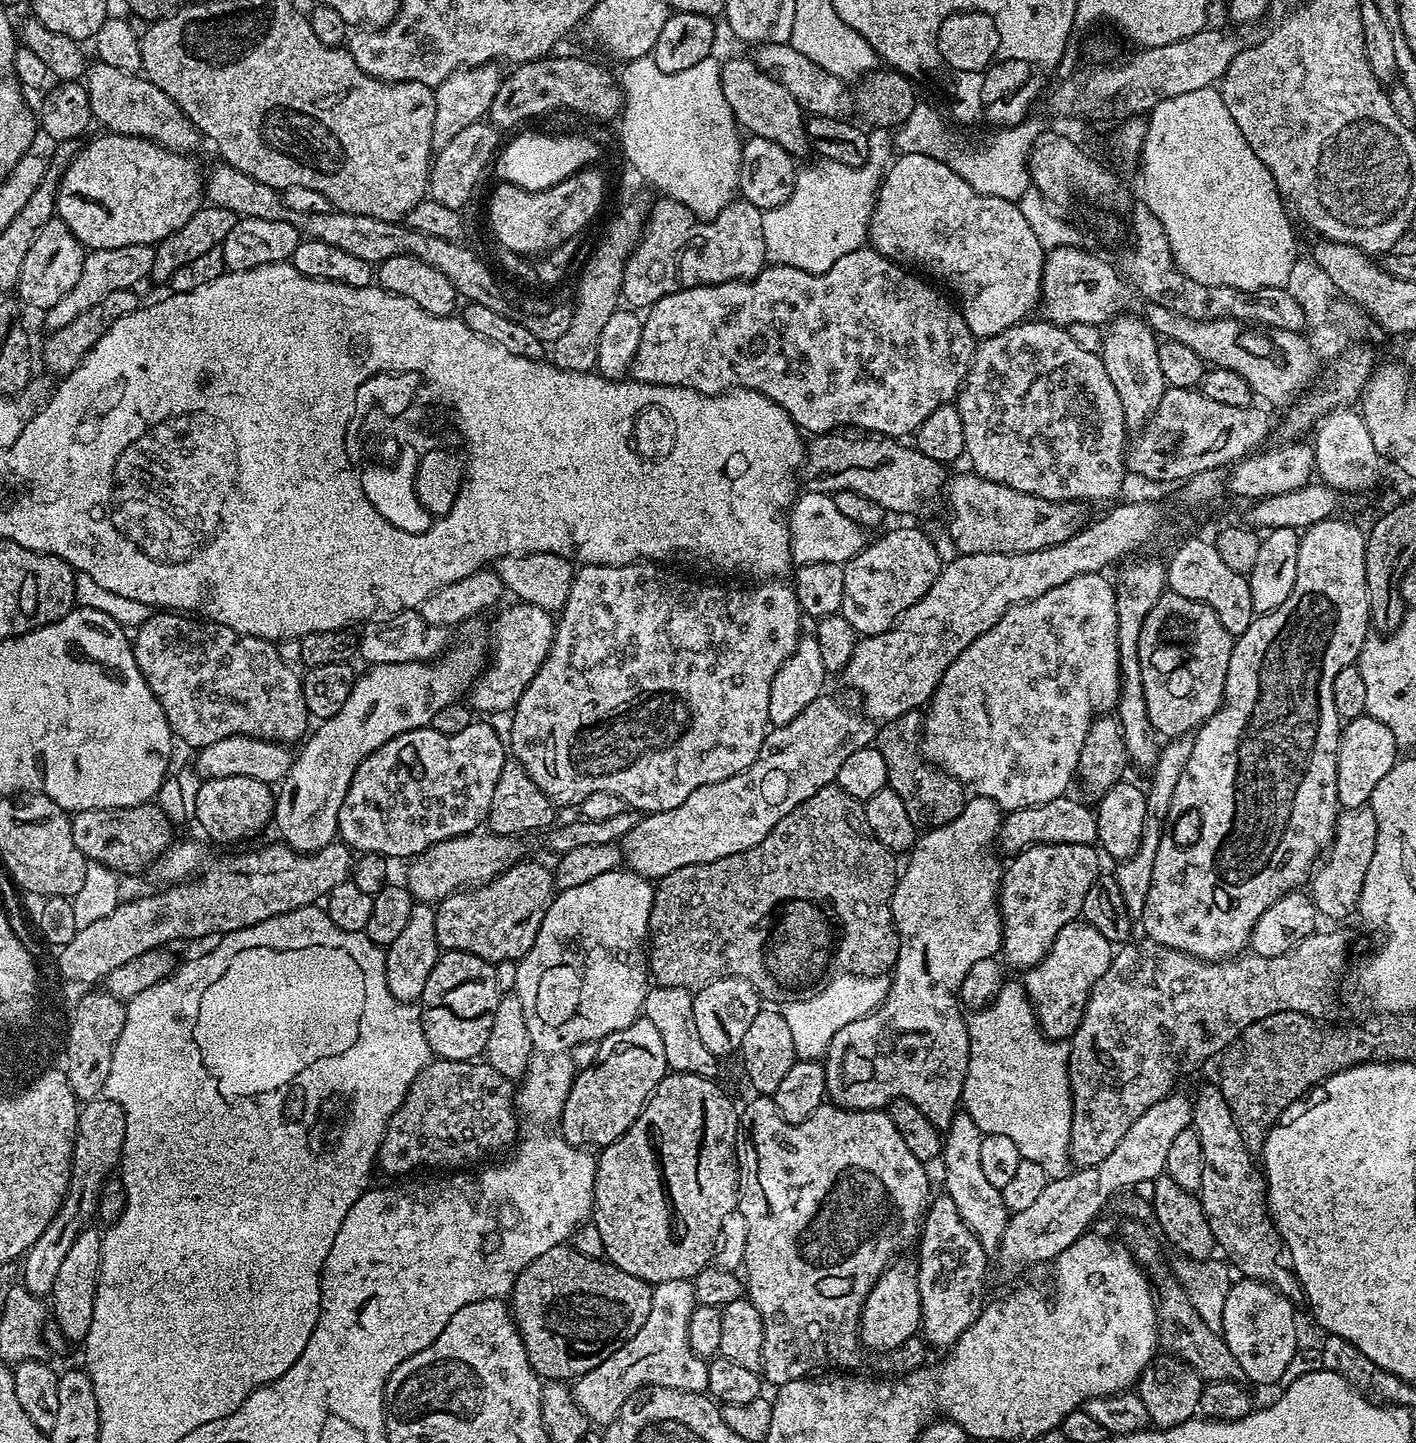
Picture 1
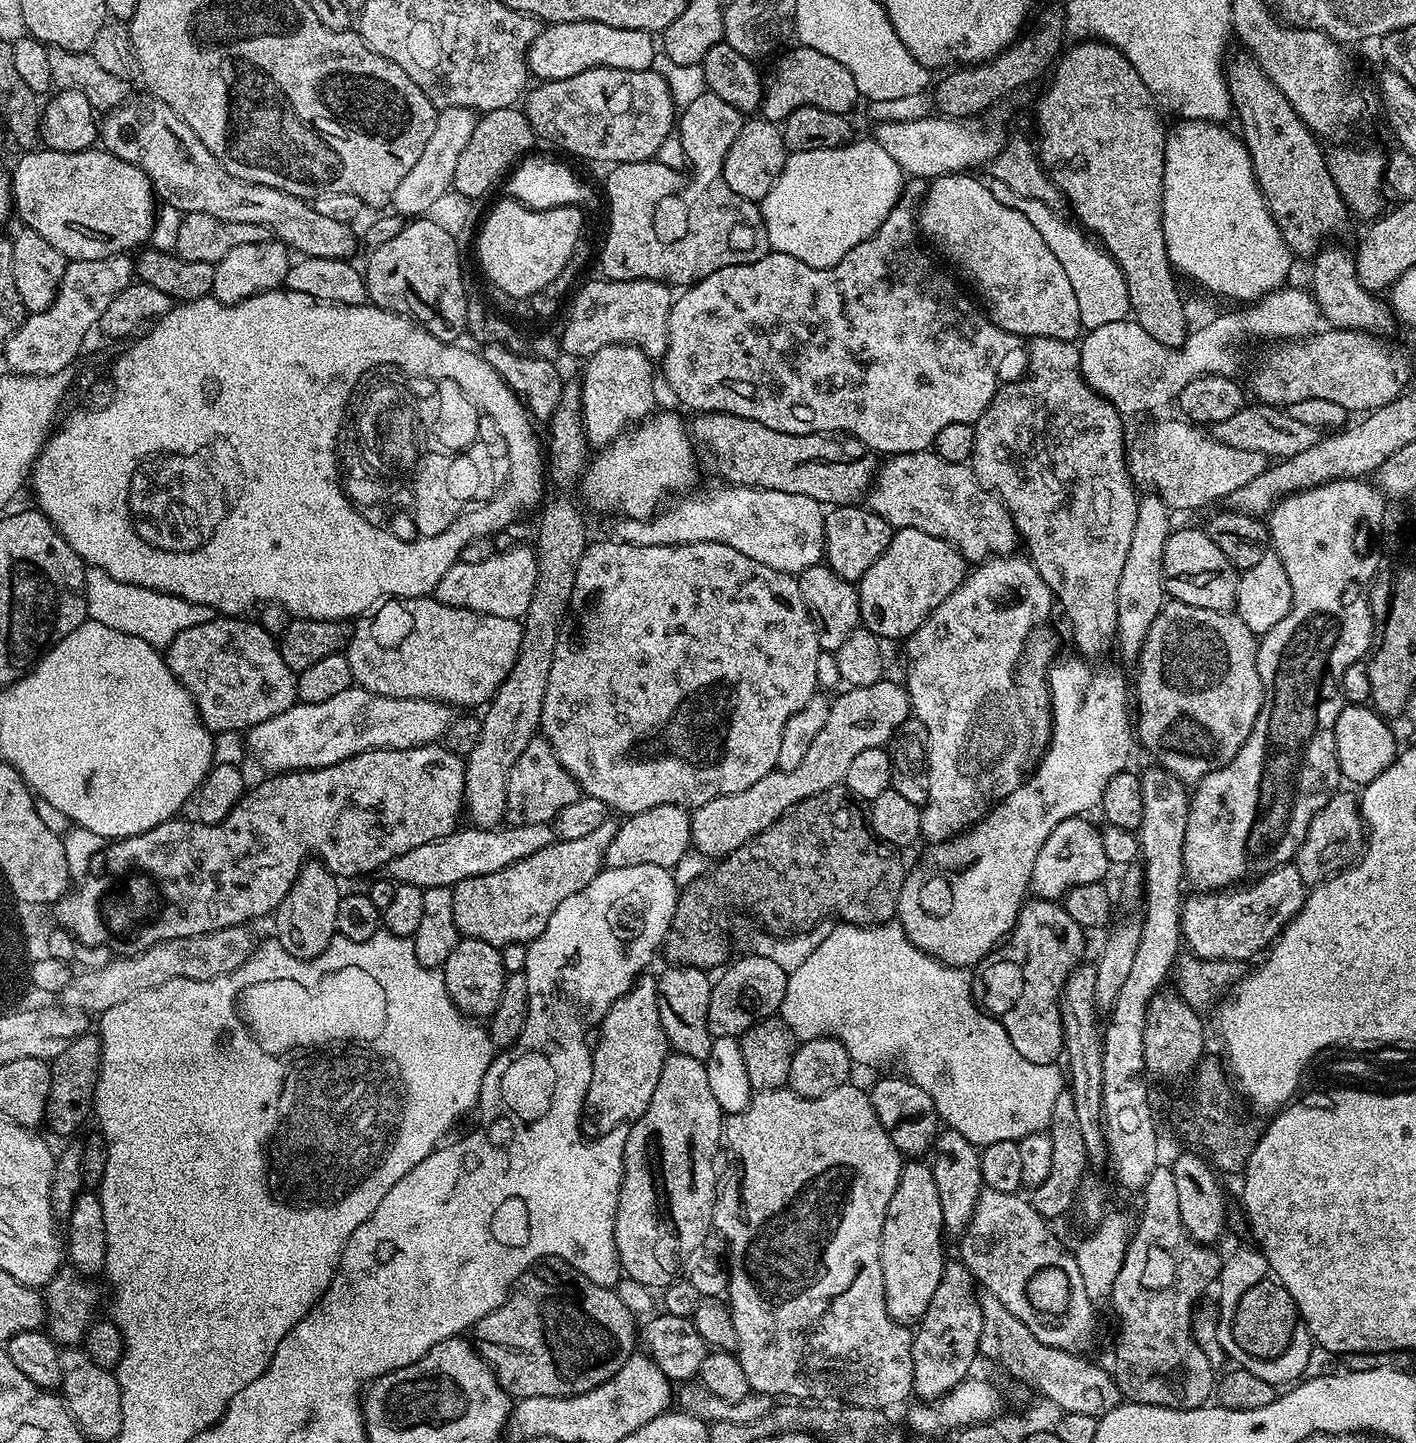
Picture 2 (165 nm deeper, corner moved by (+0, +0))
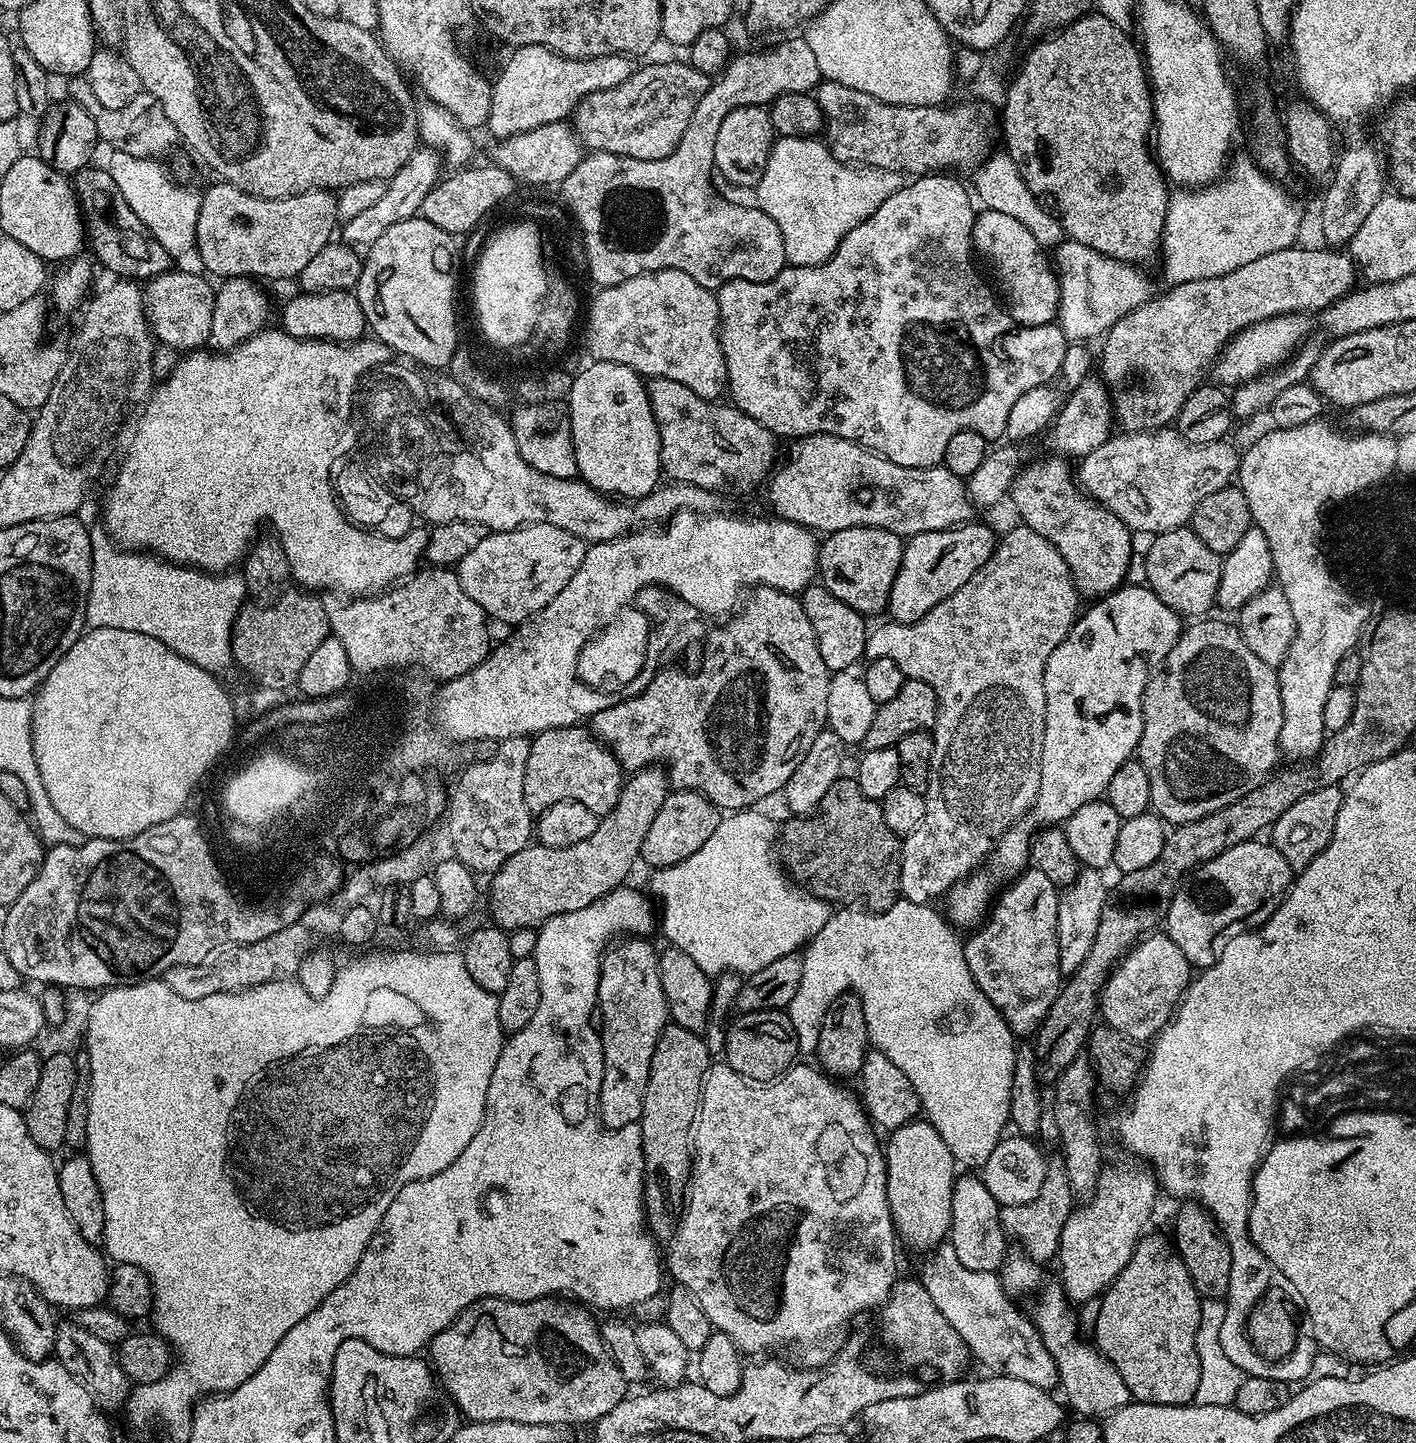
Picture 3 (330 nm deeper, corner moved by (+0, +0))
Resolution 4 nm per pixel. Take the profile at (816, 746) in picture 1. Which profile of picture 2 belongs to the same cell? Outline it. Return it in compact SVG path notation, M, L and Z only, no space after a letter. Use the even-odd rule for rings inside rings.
M891 678L874 682L874 686L849 687L844 691L848 692L829 703L826 726L818 730L818 738L814 738L810 750L806 750L801 765L789 772L777 770L766 774L766 778L758 778L750 790L714 798L691 813L692 843L699 855L728 856L769 828L783 812L789 812L806 798L843 785L854 757L862 754L862 750L885 747L894 730L910 718L912 704L908 701L908 689L903 683L895 684Z

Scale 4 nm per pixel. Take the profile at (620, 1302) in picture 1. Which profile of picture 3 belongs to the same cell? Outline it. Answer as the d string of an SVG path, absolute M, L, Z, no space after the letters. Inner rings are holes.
M544 1296L541 1300L531 1300L530 1302L514 1302L498 1298L476 1300L465 1312L458 1314L458 1318L449 1328L442 1330L433 1338L426 1352L430 1357L430 1364L440 1387L456 1405L461 1417L467 1418L469 1421L480 1423L505 1420L506 1422L530 1422L531 1424L559 1424L561 1426L588 1424L587 1426L592 1426L597 1420L610 1414L610 1410L614 1410L614 1406L618 1406L618 1402L622 1402L625 1396L629 1395L630 1382L624 1377L622 1370L618 1370L614 1358L604 1344L600 1333L600 1324L591 1314L593 1315L587 1307L581 1306L571 1299L557 1298L556 1296Z

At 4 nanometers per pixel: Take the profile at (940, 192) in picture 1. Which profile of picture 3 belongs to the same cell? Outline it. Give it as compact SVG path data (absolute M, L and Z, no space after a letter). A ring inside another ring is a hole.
M984 208L977 211L972 246L986 259L992 260L996 267L996 276L1004 287L1004 296L1008 299L1006 311L1018 324L1042 326L1057 319L1060 311L1060 282L1058 273L1049 253L1041 248L1040 243L1022 226L1022 222L1002 214L998 210Z

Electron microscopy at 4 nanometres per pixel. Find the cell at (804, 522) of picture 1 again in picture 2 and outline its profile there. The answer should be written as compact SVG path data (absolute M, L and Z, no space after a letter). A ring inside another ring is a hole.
M720 484L718 488L712 488L709 492L688 492L682 495L679 495L675 500L676 502L672 503L667 507L665 505L658 513L650 516L646 520L636 520L630 518L622 518L618 520L618 524L616 526L616 532L614 532L615 537L620 539L624 543L634 544L634 545L674 545L674 544L692 544L694 541L714 541L714 542L722 542L724 545L734 546L734 550L738 550L742 554L746 554L746 558L754 558L754 562L762 562L762 566L770 566L770 570L782 570L783 572L790 572L793 574L799 574L801 572L805 572L807 568L810 566L814 566L815 564L821 563L824 560L824 513L825 509L820 505L814 498L806 498L806 494L786 494L782 490L766 490L765 488L741 488L739 485L726 485Z

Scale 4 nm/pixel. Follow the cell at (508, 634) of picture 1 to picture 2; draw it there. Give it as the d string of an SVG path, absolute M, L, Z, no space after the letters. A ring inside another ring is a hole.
M435 595L392 598L387 602L381 603L367 618L360 618L355 621L352 628L352 638L349 640L346 649L346 655L350 662L353 681L359 687L366 689L367 692L373 692L386 698L423 698L426 700L438 700L449 706L457 706L456 704L458 704L462 708L472 708L475 704L487 705L502 686L502 682L510 674L510 670L514 666L514 658L518 658L518 646L522 646L523 629L524 626L520 620L498 618L494 614L482 614L474 610L446 606L442 602L438 602Z

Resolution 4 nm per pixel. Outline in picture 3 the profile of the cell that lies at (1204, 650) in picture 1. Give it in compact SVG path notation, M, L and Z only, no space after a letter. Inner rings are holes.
M1200 618L1183 629L1174 642L1170 654L1166 654L1164 663L1158 671L1149 676L1148 685L1144 691L1142 702L1142 738L1138 749L1138 759L1142 766L1146 766L1146 775L1150 778L1150 798L1152 799L1151 811L1155 812L1161 820L1172 826L1189 824L1198 818L1206 818L1206 814L1214 814L1214 810L1222 810L1222 806L1230 806L1238 798L1250 794L1260 784L1263 784L1272 775L1277 767L1276 759L1281 759L1280 735L1282 734L1282 722L1284 721L1284 703L1280 693L1280 678L1277 669L1271 664L1262 662L1250 646L1242 638L1239 627L1235 623L1227 624L1224 620L1208 620L1212 618Z

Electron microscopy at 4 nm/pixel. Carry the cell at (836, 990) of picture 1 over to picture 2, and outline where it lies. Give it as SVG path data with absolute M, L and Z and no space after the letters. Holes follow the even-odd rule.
M840 922L837 923L834 930L830 930L830 935L814 949L814 954L810 954L810 958L806 958L806 962L802 962L802 966L798 966L798 970L788 973L786 994L782 998L778 1016L779 1019L786 1022L786 1026L790 1026L790 1030L796 1035L797 1041L803 1042L823 1036L832 1036L838 1042L842 1042L842 1046L846 1046L846 1050L850 1054L853 1065L892 1064L896 1060L897 1066L901 1068L897 1069L907 1079L912 1080L918 1086L922 1086L922 1090L926 1090L930 1094L930 1098L934 1098L934 1106L938 1110L941 1121L947 1127L958 1130L958 1134L962 1134L962 1138L966 1138L971 1144L983 1146L994 1142L1006 1142L1007 1140L1019 1142L1026 1134L1034 1134L1047 1129L1054 1110L1054 1102L1058 1102L1058 1094L1065 1091L1066 1076L1059 1063L1035 1064L1034 1062L1026 1062L1026 1058L1022 1058L1022 1054L1018 1054L1018 1050L1014 1050L1014 1042L1010 1042L1010 1034L1006 1034L1004 1027L982 1010L976 997L973 996L972 978L973 973L969 969L943 964L942 961L934 959L930 954L918 950L918 946L914 946L914 942L908 940L908 935L901 930L899 923L889 922L861 926Z

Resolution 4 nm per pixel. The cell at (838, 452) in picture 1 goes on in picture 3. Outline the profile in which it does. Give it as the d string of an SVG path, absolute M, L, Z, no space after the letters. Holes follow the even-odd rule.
M670 378L649 379L647 386L650 406L654 410L654 422L658 422L660 466L669 481L700 487L715 494L733 492L736 496L744 496L767 481L777 463L778 437L766 426L762 426L760 421L750 418L731 403L713 402L702 398L694 394L694 390L682 386L682 382L674 382Z

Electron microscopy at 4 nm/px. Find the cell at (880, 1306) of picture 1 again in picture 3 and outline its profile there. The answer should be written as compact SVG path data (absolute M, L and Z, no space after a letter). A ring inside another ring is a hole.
M927 1119L911 1120L906 1126L891 1129L892 1136L883 1145L884 1164L886 1166L886 1194L892 1215L892 1226L896 1229L897 1237L904 1240L919 1254L931 1253L933 1248L940 1247L948 1235L950 1218L952 1217L952 1186L958 1179L958 1165L950 1154L950 1146L942 1142L942 1134L934 1130Z

